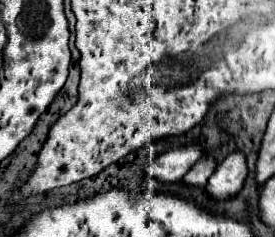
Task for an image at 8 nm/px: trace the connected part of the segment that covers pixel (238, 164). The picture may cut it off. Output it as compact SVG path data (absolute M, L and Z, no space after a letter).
M237 149L233 153L229 153L221 161L221 165L217 165L215 173L207 181L207 191L215 199L227 199L227 197L235 195L237 191L241 191L247 175L249 175L247 155L241 149Z

